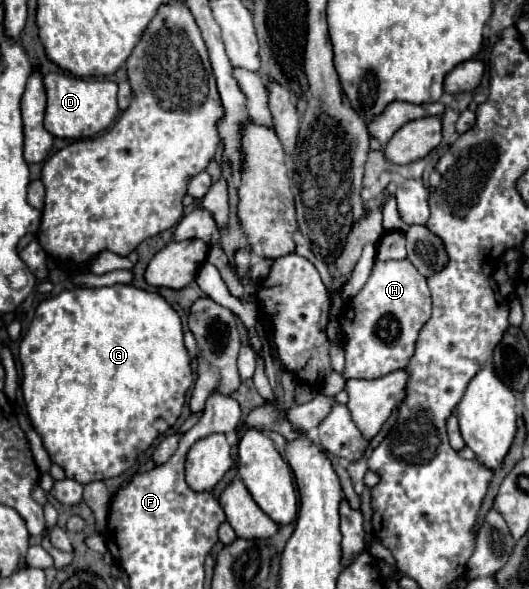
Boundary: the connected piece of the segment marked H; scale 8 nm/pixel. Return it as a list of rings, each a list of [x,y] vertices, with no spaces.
[[[377,261],[365,287],[341,309],[337,321],[345,337],[345,379],[377,379],[403,369],[413,357],[421,325],[431,315],[431,293],[425,277],[407,261]]]

